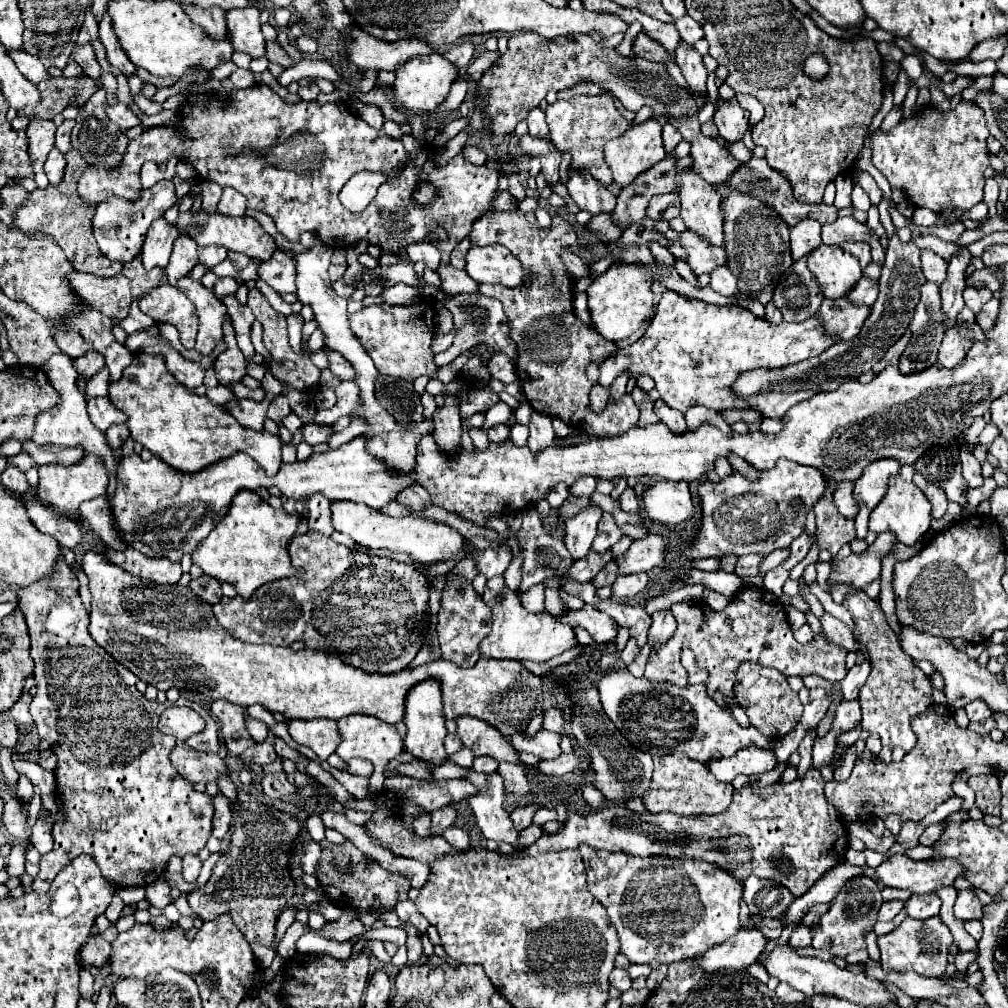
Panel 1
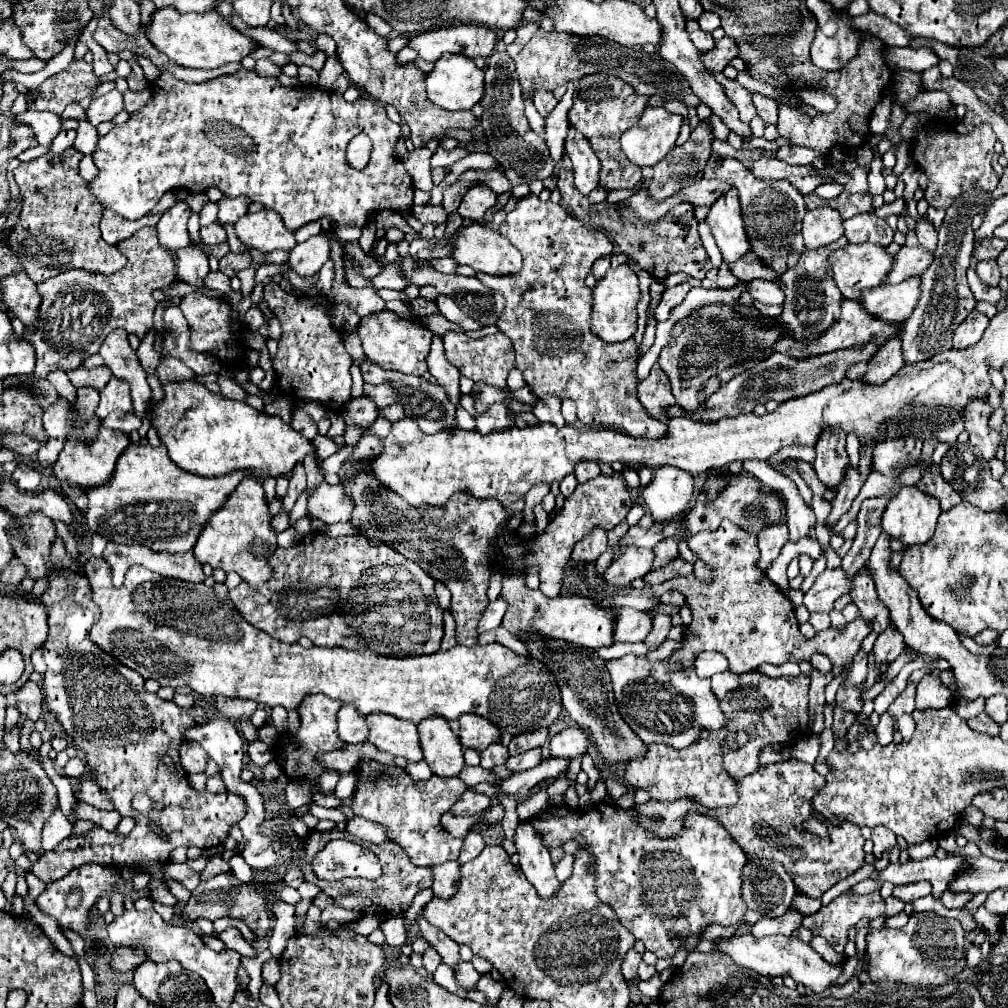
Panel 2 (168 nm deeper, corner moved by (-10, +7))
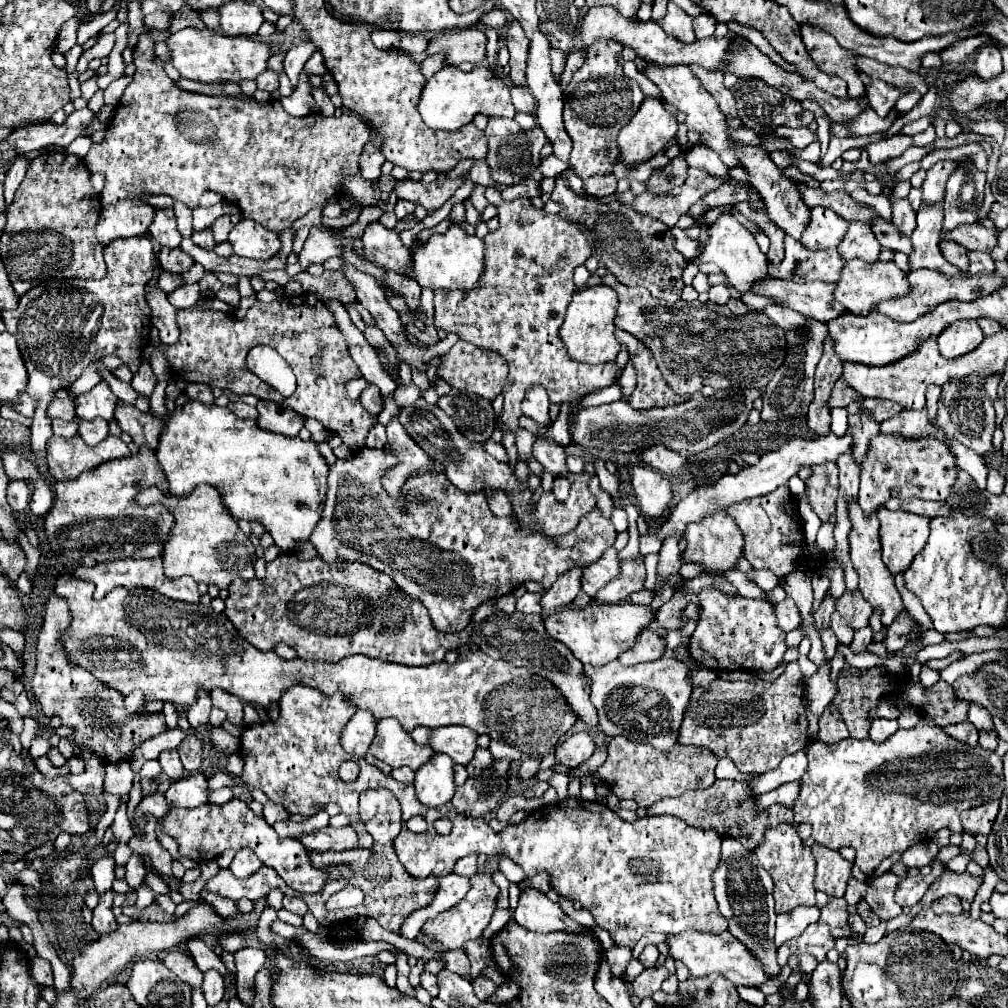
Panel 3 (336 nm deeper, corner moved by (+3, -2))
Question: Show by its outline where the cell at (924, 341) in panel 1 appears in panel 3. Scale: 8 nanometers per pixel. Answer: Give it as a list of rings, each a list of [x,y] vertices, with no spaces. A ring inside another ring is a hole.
[[[975,165],[959,167],[949,177],[943,199],[943,235],[953,231],[961,223],[977,223],[977,213],[983,205],[983,187],[985,175],[979,173]]]

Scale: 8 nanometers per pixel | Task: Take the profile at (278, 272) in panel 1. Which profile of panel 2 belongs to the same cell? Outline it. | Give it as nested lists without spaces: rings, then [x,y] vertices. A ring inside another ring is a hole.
[[[318,234],[302,244],[296,244],[290,250],[288,264],[292,266],[294,272],[306,278],[306,276],[316,274],[322,268],[322,264],[330,258],[330,252],[332,252],[330,240],[324,234]]]

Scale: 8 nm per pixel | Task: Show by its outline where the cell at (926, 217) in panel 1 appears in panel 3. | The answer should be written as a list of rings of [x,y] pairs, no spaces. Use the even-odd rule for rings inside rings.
[[[921,205],[917,211],[917,229],[911,235],[913,253],[909,255],[909,271],[931,269],[943,275],[963,275],[955,265],[949,265],[939,251],[939,229],[943,223],[943,205]]]

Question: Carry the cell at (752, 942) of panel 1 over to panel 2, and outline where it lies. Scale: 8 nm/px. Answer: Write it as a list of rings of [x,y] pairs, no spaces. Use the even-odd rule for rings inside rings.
[[[790,906],[790,910],[786,914],[782,914],[780,918],[762,918],[760,922],[756,922],[752,926],[752,934],[756,938],[764,938],[764,936],[790,936],[794,930],[798,930],[802,926],[804,914],[798,912],[796,908]]]

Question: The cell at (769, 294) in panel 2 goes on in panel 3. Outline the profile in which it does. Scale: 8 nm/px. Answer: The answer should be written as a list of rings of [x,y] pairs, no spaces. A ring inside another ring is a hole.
[[[767,305],[763,309],[763,313],[775,323],[779,325],[781,329],[795,329],[795,327],[801,327],[805,323],[805,317],[799,315],[797,311],[791,311],[787,307],[781,307],[781,305]]]

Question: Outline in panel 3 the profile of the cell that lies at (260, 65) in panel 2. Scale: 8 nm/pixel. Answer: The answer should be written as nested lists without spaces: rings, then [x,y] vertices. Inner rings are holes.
[[[271,69],[263,71],[263,75],[259,75],[259,79],[255,79],[255,81],[257,81],[257,87],[259,87],[259,89],[265,89],[265,91],[273,91],[273,89],[279,87],[277,73],[271,71]]]

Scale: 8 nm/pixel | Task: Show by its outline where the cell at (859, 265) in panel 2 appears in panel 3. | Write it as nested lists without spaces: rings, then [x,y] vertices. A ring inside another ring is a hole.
[[[851,259],[845,263],[845,267],[841,269],[841,279],[835,285],[835,299],[851,313],[857,315],[867,315],[869,311],[873,311],[873,307],[881,301],[887,299],[895,299],[901,297],[909,291],[909,283],[907,283],[907,273],[901,271],[893,261],[875,261],[875,263],[863,263],[859,259]]]

